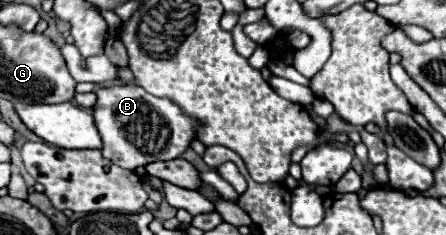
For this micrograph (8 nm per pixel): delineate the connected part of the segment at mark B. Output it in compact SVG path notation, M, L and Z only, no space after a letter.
M136 84L100 86L96 92L94 122L102 138L102 154L116 166L136 170L154 160L172 160L182 156L196 136L192 118L168 98L156 98Z

